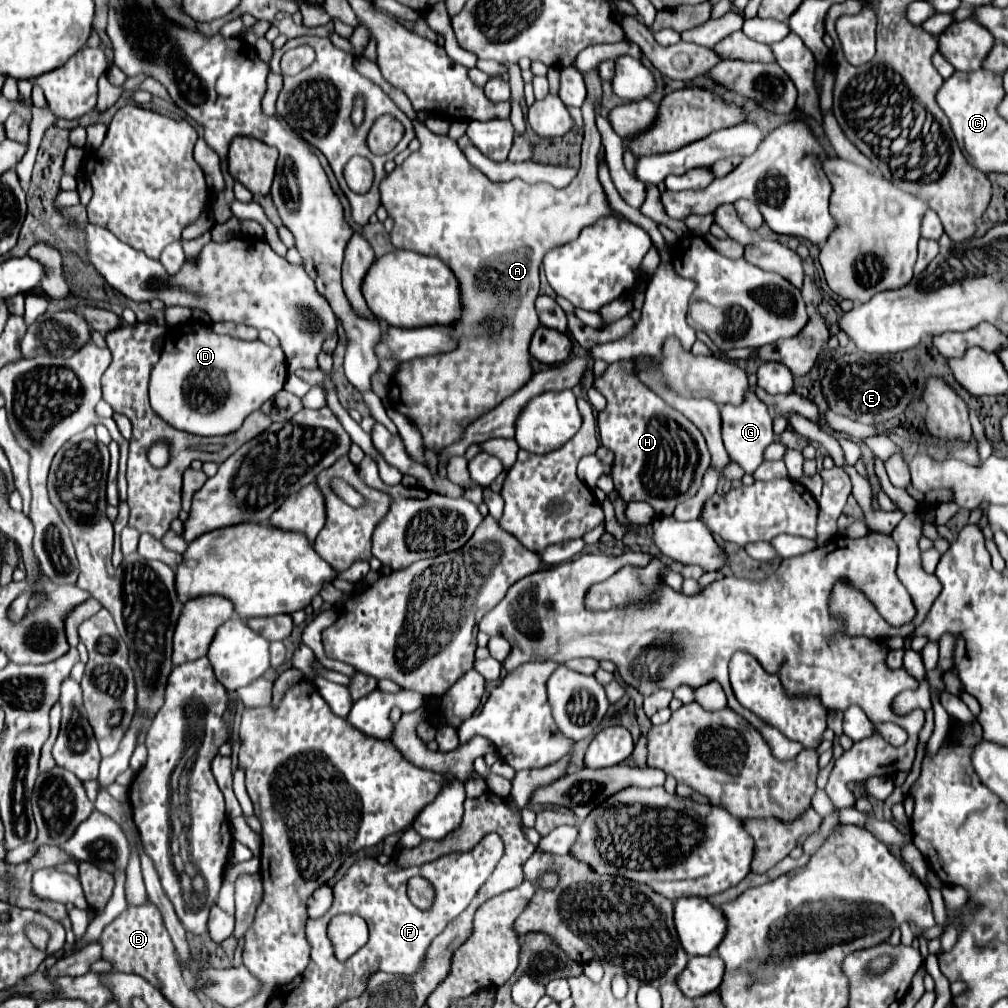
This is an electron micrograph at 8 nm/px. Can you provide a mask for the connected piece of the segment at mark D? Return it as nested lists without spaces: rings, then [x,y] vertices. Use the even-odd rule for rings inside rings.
[[[190,319],[170,327],[160,361],[150,377],[150,405],[172,427],[216,437],[236,431],[242,421],[276,395],[288,377],[284,351],[272,349],[262,341],[240,341],[230,335],[212,333],[206,323]]]

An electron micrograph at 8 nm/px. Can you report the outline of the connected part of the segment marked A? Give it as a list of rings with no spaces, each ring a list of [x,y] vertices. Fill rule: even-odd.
[[[366,57],[356,59],[356,69],[364,77],[378,83],[384,93],[390,95],[390,99],[410,117],[414,123],[416,137],[420,139],[422,147],[420,151],[412,153],[404,165],[396,167],[390,175],[386,175],[380,183],[380,195],[382,205],[386,207],[388,215],[394,219],[394,229],[390,233],[392,243],[398,249],[412,249],[416,253],[424,255],[436,255],[446,265],[452,267],[460,281],[462,291],[462,305],[464,313],[460,321],[454,323],[454,329],[458,329],[458,349],[452,353],[440,353],[432,357],[420,357],[412,359],[400,365],[400,371],[396,373],[392,387],[390,387],[390,403],[396,411],[406,415],[410,421],[414,421],[424,437],[426,449],[442,449],[452,445],[464,431],[468,423],[502,403],[502,399],[516,393],[520,387],[524,387],[532,375],[530,367],[529,346],[532,333],[540,325],[534,301],[538,297],[538,267],[542,263],[542,257],[550,247],[562,245],[572,241],[584,227],[594,225],[600,219],[616,217],[616,211],[610,207],[608,197],[598,181],[598,161],[596,153],[600,151],[600,133],[596,129],[596,105],[602,99],[602,79],[596,69],[590,69],[584,73],[588,99],[582,105],[582,117],[584,117],[584,143],[582,143],[582,155],[584,163],[580,167],[578,177],[566,187],[566,189],[554,189],[552,185],[538,183],[528,185],[520,179],[512,179],[506,183],[492,183],[482,175],[476,167],[472,167],[458,147],[456,141],[452,141],[446,135],[434,135],[424,123],[418,121],[416,111],[412,109],[408,97],[390,87],[384,77],[378,71],[378,65],[368,61]]]

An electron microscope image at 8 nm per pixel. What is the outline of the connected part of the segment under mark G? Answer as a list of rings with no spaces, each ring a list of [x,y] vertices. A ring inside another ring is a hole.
[[[754,393],[746,395],[746,401],[738,407],[724,405],[722,407],[722,439],[724,447],[732,461],[736,461],[744,471],[756,471],[756,467],[764,461],[766,447],[774,441],[772,417],[768,413],[766,403],[762,403]]]

